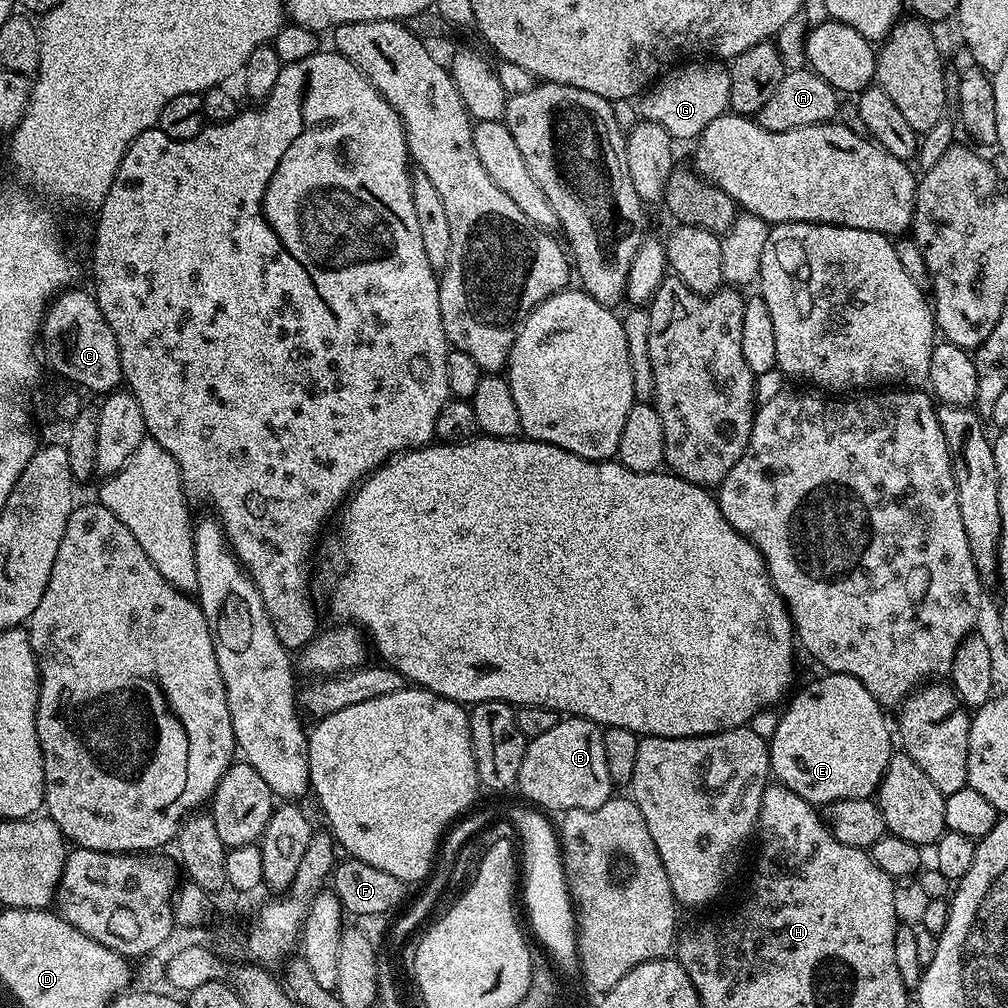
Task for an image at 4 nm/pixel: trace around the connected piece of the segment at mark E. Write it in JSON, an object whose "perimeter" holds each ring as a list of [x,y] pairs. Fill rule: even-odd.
{"perimeter":[[[828,672],[812,680],[796,697],[787,701],[788,709],[780,716],[772,736],[768,740],[771,775],[784,784],[794,794],[813,806],[823,806],[830,802],[875,797],[886,766],[892,760],[894,732],[888,729],[888,720],[884,717],[885,709],[876,701],[874,694],[845,672]]]}

